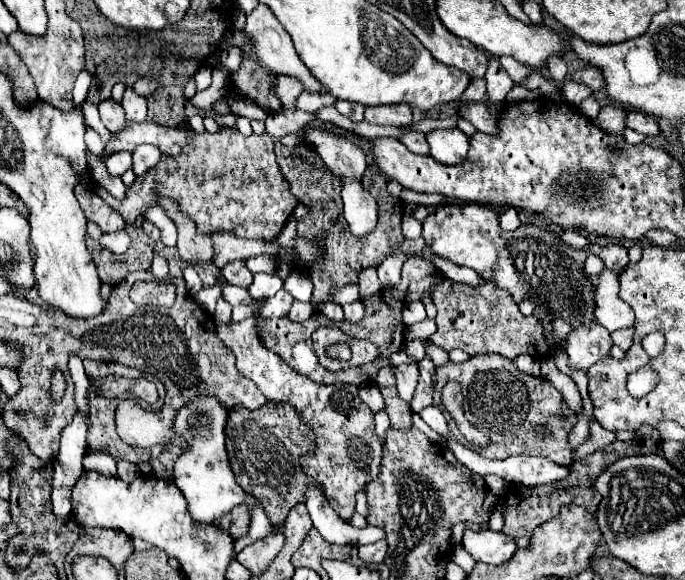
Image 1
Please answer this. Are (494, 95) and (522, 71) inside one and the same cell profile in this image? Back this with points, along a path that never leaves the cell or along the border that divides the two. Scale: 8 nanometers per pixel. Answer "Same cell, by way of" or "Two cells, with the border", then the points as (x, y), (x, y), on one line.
Two cells, with the border (498, 59), (501, 66), (504, 67), (504, 70), (506, 70), (508, 76), (510, 76), (510, 78), (515, 82), (516, 86)

